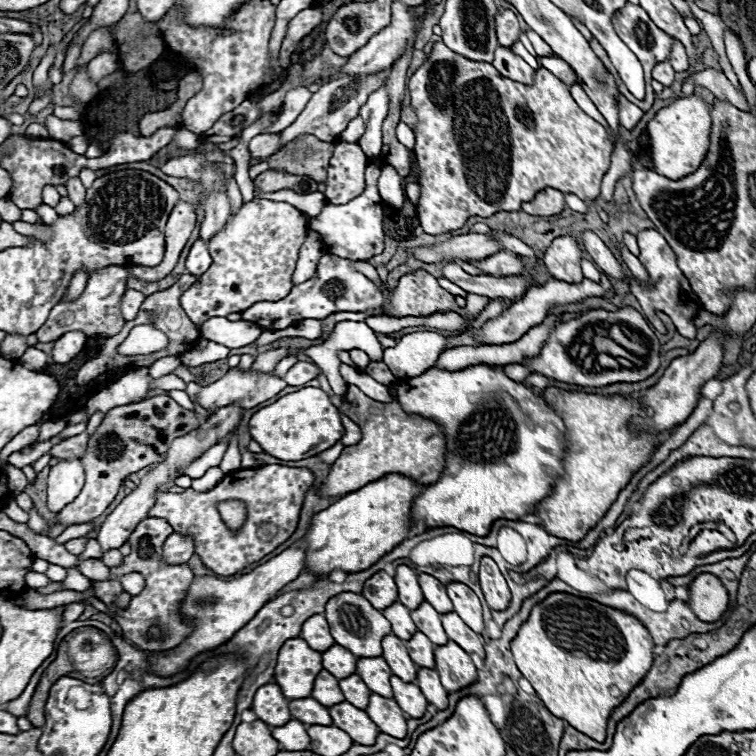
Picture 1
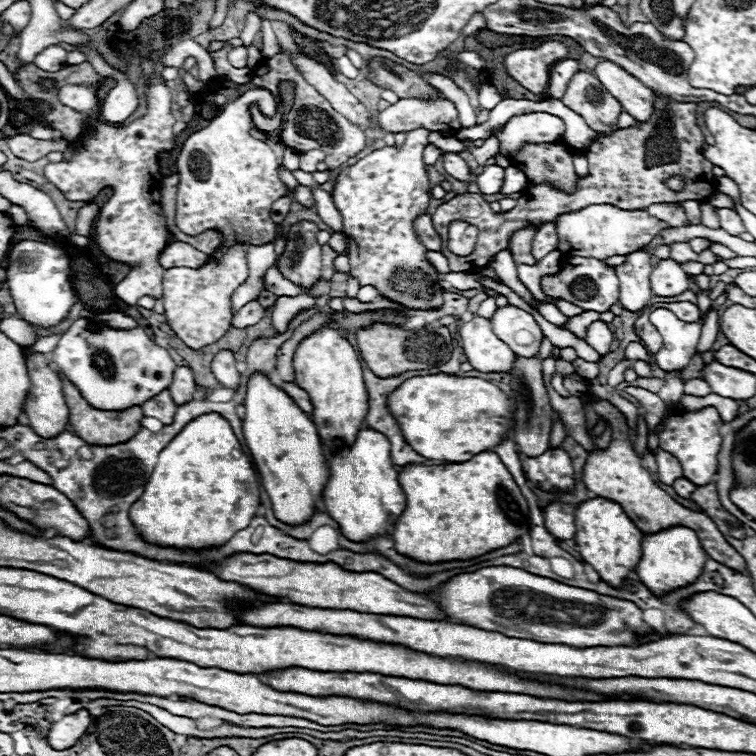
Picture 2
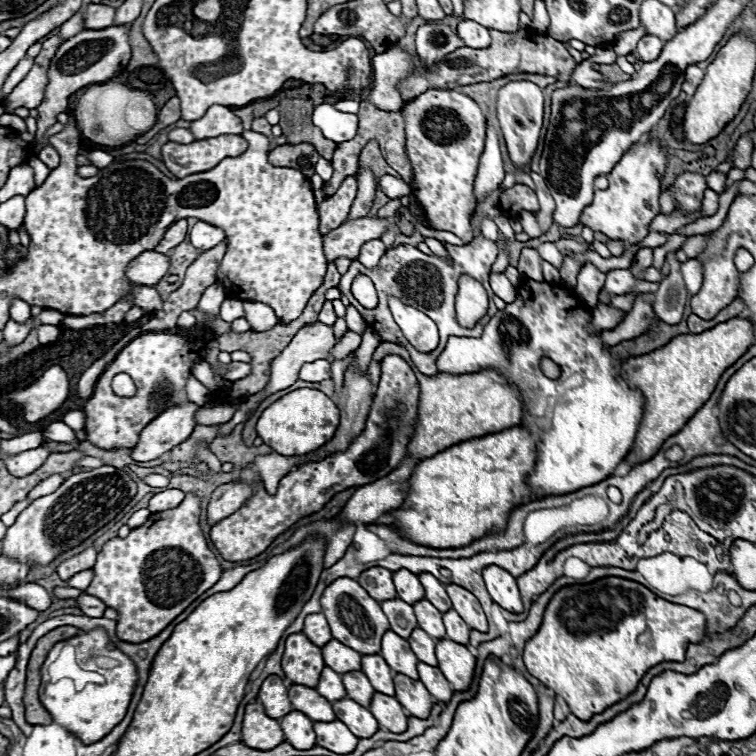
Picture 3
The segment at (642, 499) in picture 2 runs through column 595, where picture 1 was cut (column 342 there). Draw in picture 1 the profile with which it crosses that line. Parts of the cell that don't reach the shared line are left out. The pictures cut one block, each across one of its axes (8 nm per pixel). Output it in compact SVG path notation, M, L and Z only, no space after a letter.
M398 382L390 384L392 402L376 402L368 398L360 388L348 386L342 402L342 412L362 428L362 440L354 446L346 446L340 458L332 464L330 476L320 486L324 496L340 496L362 486L380 480L386 474L406 474L420 484L432 484L440 478L446 466L446 434L440 424L418 414L406 414L394 394Z

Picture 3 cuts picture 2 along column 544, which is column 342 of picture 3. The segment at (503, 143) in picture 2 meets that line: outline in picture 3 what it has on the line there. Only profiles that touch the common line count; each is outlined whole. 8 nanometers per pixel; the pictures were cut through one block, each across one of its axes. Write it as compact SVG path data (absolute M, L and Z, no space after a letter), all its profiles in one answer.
M332 104L316 106L312 122L316 128L322 130L322 134L328 140L334 140L336 144L352 140L356 136L356 130L358 130L358 116L338 112L338 110L334 110Z

